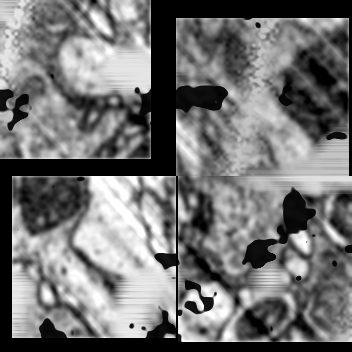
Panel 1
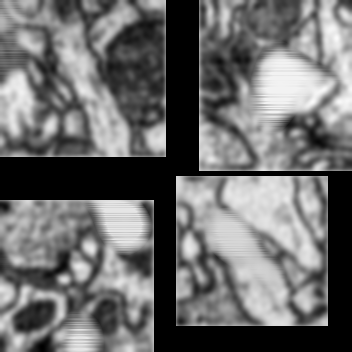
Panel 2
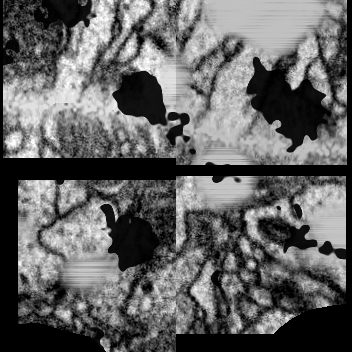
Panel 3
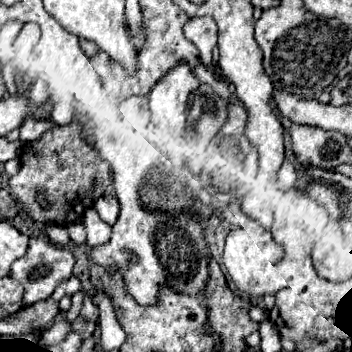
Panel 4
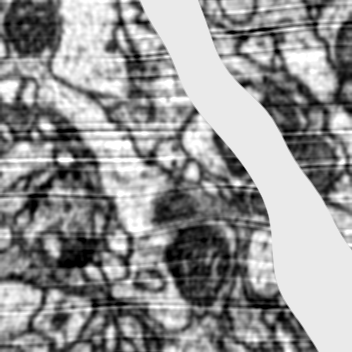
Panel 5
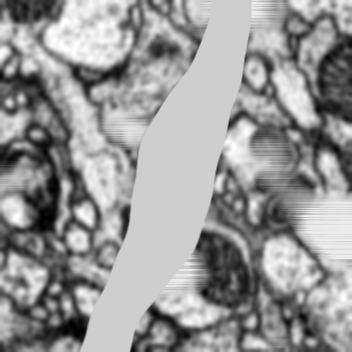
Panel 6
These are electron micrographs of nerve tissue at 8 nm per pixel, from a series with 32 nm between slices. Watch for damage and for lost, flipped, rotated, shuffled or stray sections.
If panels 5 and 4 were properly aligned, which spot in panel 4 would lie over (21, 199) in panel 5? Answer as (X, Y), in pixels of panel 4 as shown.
(13, 149)

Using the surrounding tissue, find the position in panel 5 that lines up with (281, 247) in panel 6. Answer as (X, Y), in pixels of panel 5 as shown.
(266, 238)

